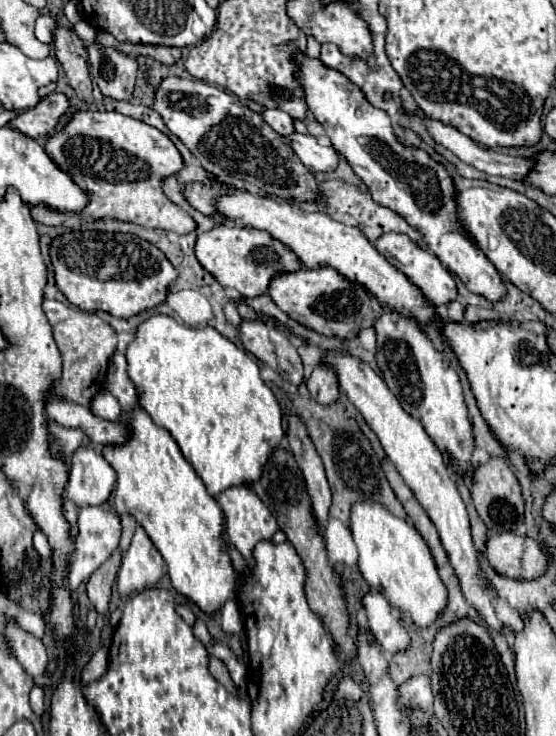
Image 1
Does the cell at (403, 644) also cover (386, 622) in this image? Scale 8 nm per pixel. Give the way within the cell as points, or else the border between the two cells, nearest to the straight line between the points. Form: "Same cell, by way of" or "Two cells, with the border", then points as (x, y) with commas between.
Same cell, by way of (395, 630)

